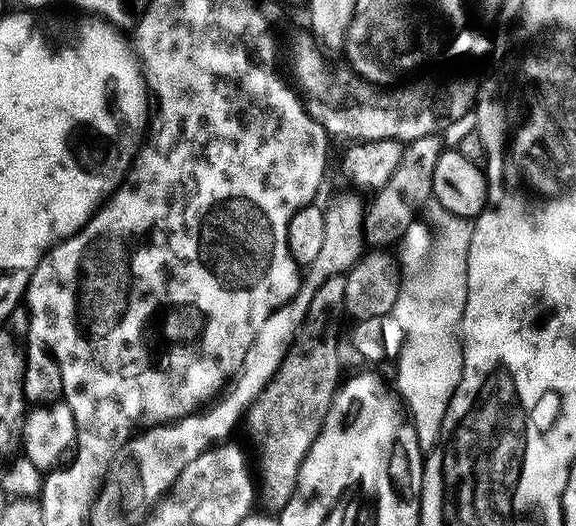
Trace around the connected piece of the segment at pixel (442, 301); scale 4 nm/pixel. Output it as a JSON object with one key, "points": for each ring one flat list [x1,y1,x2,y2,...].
{"points":[[436,202,421,212,420,217,408,227,400,240,402,255,400,266,400,297,396,297,396,305,392,314,400,323,402,330,402,348,396,360,398,366,398,391,406,402,405,410,408,419,416,429,416,437,420,449,429,453,442,442,442,422,450,399,462,380,462,340,460,328,462,314,468,297,468,245,470,244,471,224,459,215,448,213]]}

